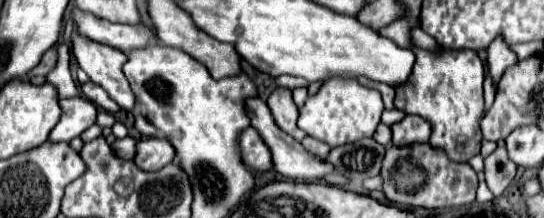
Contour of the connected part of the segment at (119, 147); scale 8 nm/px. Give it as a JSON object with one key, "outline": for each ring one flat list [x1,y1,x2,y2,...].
{"outline":[[124,137,112,143,112,151,120,157,120,159,132,159,136,153,136,139,132,137]]}

